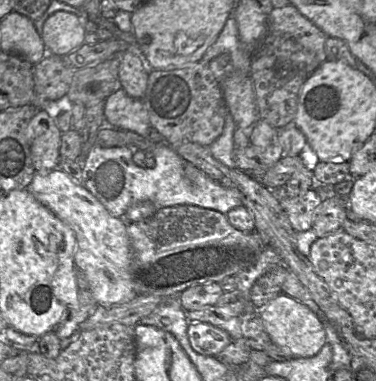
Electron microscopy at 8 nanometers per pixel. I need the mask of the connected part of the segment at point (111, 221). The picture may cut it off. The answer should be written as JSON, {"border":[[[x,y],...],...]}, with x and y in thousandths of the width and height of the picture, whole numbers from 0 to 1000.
{"border":[[[149,441],[128,449],[125,454],[104,454],[96,451],[88,472],[69,493],[106,533],[122,541],[133,554],[138,554],[152,570],[157,570],[165,580],[178,585],[197,606],[202,622],[202,643],[199,643],[199,669],[197,669],[197,690],[205,696],[223,717],[229,719],[237,761],[245,769],[250,785],[266,801],[301,801],[301,798],[330,798],[343,790],[351,790],[364,769],[356,759],[356,688],[351,677],[351,659],[346,630],[335,604],[335,580],[324,572],[309,572],[298,567],[287,551],[266,533],[266,528],[253,520],[226,491],[202,483],[168,446],[160,441]]]}

